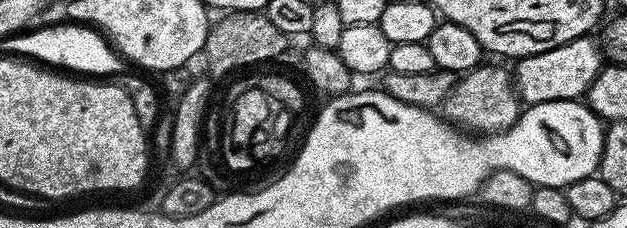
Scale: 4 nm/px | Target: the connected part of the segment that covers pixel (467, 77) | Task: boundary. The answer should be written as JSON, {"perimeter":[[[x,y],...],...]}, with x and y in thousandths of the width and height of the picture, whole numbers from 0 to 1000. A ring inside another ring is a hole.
{"perimeter":[[[781,272],[766,281],[751,316],[737,320],[703,461],[707,522],[745,588],[802,579],[826,535],[829,487],[831,443],[821,395],[817,320]]]}

